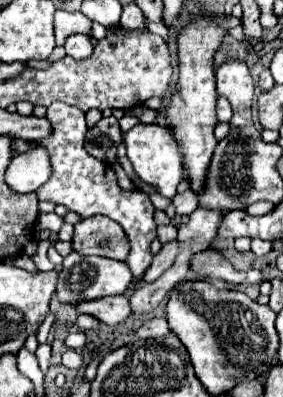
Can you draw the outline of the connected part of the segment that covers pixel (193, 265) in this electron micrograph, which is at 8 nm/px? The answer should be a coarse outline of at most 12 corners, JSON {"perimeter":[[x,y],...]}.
{"perimeter":[[220,251],[194,253],[196,277],[226,283],[262,283],[258,269],[238,271]]}

